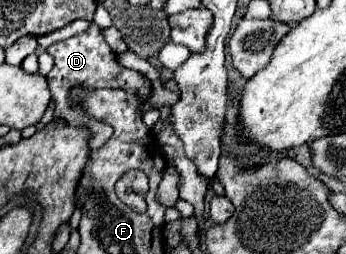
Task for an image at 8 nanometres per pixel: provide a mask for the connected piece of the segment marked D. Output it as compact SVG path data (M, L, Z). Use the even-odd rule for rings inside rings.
M91 23L87 31L83 33L77 33L65 41L59 41L51 47L47 47L47 53L53 55L55 59L55 67L49 71L47 75L47 81L49 81L49 87L51 87L51 93L53 93L53 101L55 101L55 115L53 119L57 121L65 121L67 125L77 125L77 127L87 127L91 131L91 137L89 137L89 149L97 149L101 147L113 133L113 127L111 125L105 125L101 121L95 121L91 117L85 115L83 109L71 109L69 107L69 89L73 85L83 85L87 89L95 89L95 87L111 87L111 89L123 89L127 93L133 93L137 95L143 103L149 101L151 97L151 81L147 77L143 77L141 73L137 71L131 71L131 69L125 69L117 63L117 55L113 53L113 49L105 43L103 39L103 33L101 29Z

